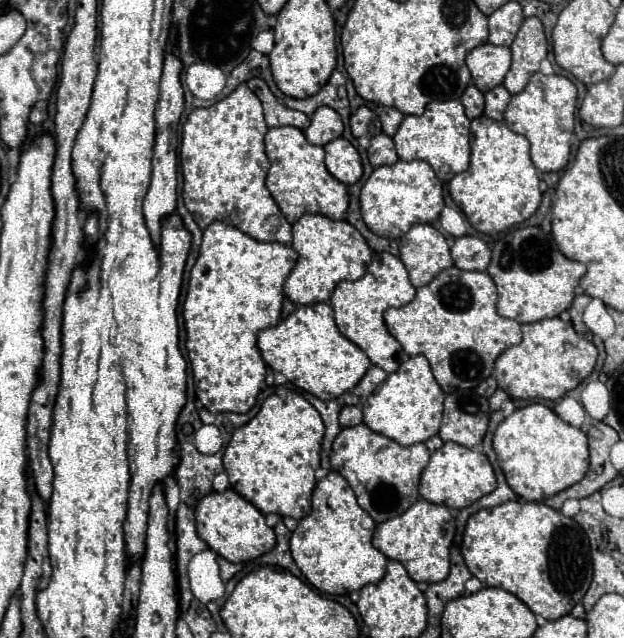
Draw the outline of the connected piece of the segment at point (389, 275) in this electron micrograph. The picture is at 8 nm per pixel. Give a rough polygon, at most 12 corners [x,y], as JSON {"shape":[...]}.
{"shape":[[374,253],[366,275],[332,293],[338,331],[372,365],[392,373],[404,359],[384,311],[417,289],[404,263]]}

